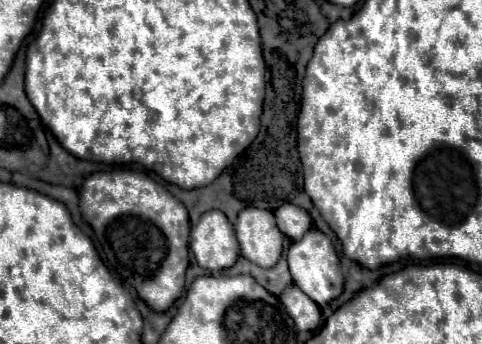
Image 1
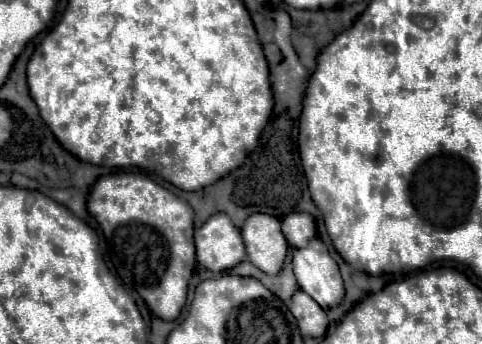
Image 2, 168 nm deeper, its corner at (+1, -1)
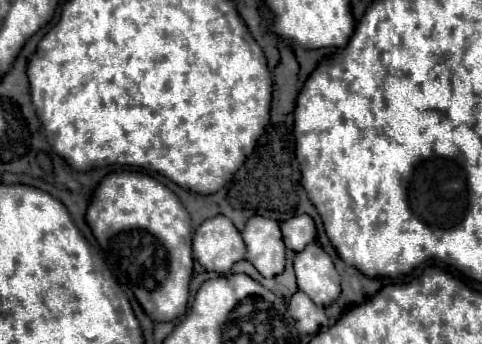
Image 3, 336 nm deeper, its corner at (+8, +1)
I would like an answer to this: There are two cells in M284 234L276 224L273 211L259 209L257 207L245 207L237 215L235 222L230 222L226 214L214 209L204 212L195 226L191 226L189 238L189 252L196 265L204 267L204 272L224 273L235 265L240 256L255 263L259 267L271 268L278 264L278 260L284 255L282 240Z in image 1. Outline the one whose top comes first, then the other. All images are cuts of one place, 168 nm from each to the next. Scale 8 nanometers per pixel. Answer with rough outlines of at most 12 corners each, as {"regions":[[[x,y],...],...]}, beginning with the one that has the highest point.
{"regions":[[[251,206],[233,227],[242,257],[271,268],[285,253],[273,211]],[[214,209],[191,226],[189,252],[204,272],[240,258],[233,222]]]}

